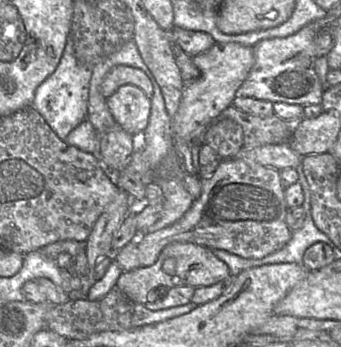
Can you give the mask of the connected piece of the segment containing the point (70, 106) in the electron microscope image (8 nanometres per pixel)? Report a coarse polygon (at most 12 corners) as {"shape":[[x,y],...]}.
{"shape":[[68,35],[33,106],[64,140],[88,115],[93,67]]}

